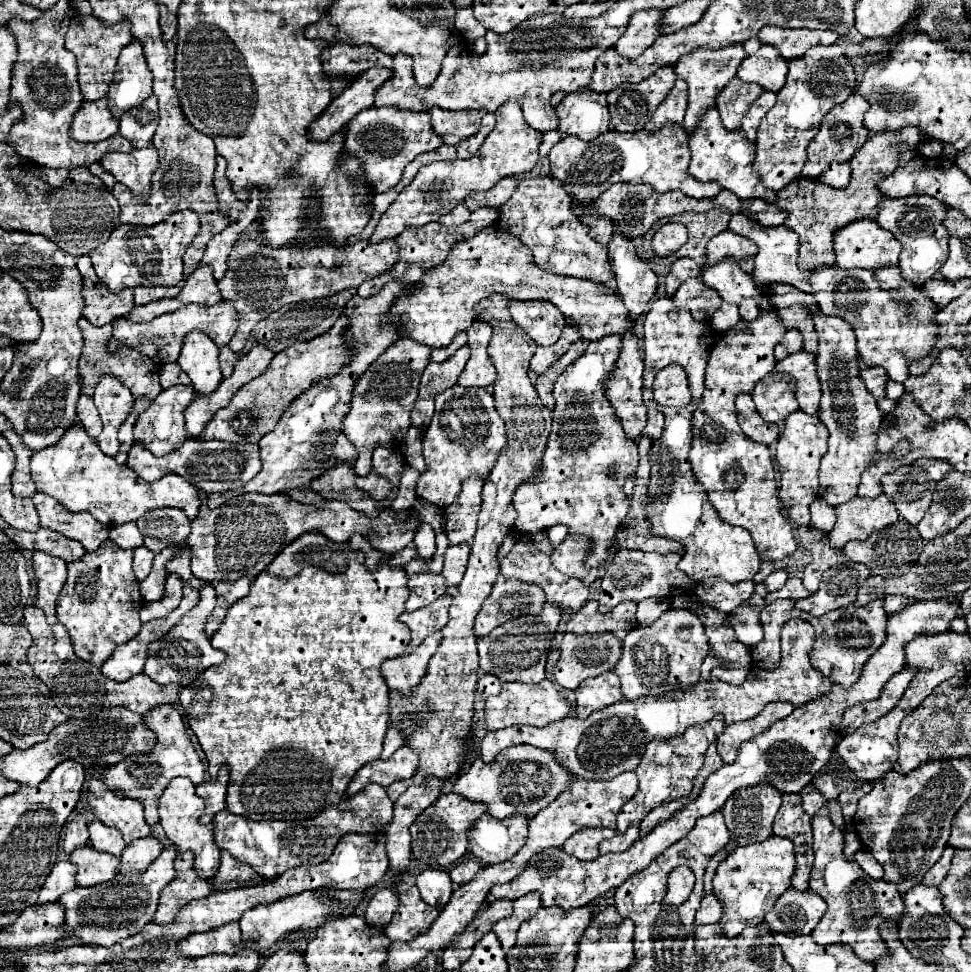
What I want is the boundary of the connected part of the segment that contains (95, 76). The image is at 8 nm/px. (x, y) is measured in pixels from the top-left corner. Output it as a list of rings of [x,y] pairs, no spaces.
[[[79,15],[79,17],[71,19],[69,29],[65,33],[65,49],[69,49],[77,57],[81,93],[87,101],[97,101],[107,95],[109,83],[113,81],[113,75],[115,75],[115,65],[117,65],[119,53],[131,41],[133,41],[133,35],[131,35],[129,21],[121,21],[111,27],[103,27],[99,19],[89,17],[89,15]]]

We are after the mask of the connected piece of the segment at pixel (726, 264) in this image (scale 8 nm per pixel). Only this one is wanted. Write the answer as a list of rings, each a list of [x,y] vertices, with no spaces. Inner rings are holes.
[[[725,259],[715,267],[705,267],[701,281],[709,287],[715,287],[719,297],[727,303],[741,303],[743,299],[763,299],[757,285],[753,283],[753,277],[741,271],[733,259]]]

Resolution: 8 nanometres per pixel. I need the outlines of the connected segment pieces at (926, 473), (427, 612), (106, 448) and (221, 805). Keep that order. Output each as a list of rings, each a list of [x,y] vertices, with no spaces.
[[[929,459],[929,461],[913,461],[911,465],[899,467],[897,471],[883,475],[881,477],[881,485],[883,485],[883,493],[889,495],[893,499],[893,503],[897,505],[897,511],[903,519],[907,519],[911,525],[917,525],[921,521],[921,517],[925,515],[925,511],[929,509],[929,503],[933,501],[933,491],[935,485],[943,479],[943,475],[947,475],[953,467],[945,461],[937,461],[937,459]]]
[[[441,597],[433,601],[429,607],[417,609],[413,613],[405,611],[401,615],[401,621],[409,627],[411,631],[411,645],[417,647],[429,633],[439,631],[447,623],[447,609],[451,605],[451,597]]]
[[[103,377],[95,389],[93,401],[99,409],[99,415],[103,419],[103,433],[97,437],[97,443],[105,455],[115,455],[119,451],[117,431],[121,423],[131,413],[131,407],[135,403],[133,395],[121,385],[115,377]]]
[[[221,767],[217,779],[207,779],[203,785],[197,787],[197,795],[205,799],[205,815],[201,817],[201,823],[211,823],[215,813],[225,809],[225,791],[227,791],[227,767]]]

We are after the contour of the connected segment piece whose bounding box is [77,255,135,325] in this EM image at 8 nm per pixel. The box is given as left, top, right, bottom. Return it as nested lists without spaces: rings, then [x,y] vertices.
[[[83,255],[77,259],[77,269],[83,277],[83,289],[81,295],[85,299],[83,317],[93,325],[107,325],[121,315],[127,315],[133,311],[133,289],[125,289],[119,293],[111,293],[105,287],[99,285],[99,279],[91,267],[89,255]]]

